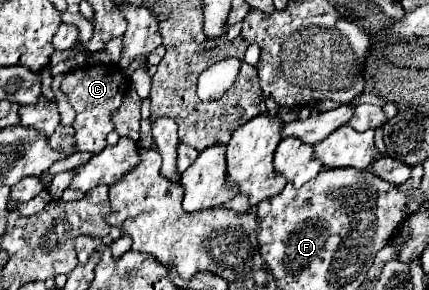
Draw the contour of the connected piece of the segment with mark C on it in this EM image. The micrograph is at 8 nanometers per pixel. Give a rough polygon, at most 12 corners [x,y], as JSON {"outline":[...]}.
{"outline":[[115,63],[63,75],[75,152],[99,153],[129,81]]}

